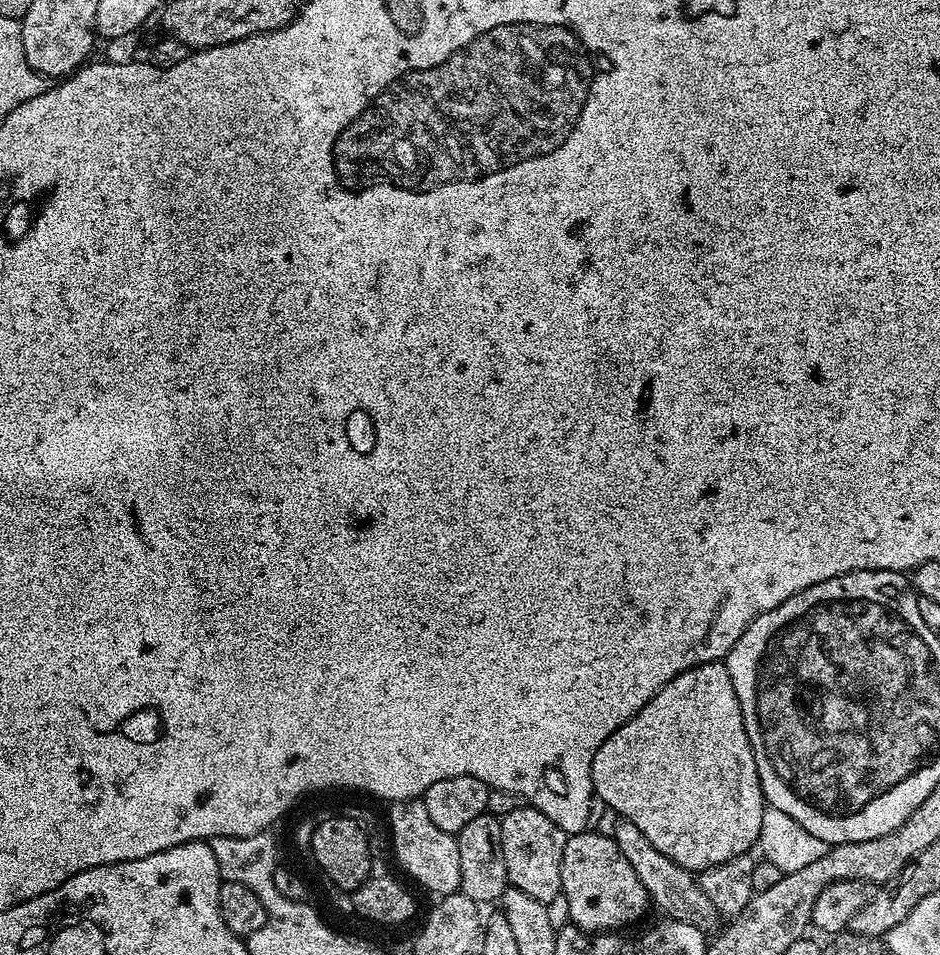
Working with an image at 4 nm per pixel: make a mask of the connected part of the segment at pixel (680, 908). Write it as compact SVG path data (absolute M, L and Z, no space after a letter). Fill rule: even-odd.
M617 819L616 825L610 829L610 835L615 840L618 850L622 850L622 858L630 862L634 874L638 874L638 882L646 886L646 894L653 905L661 908L663 915L670 920L685 920L688 924L696 924L700 928L708 930L718 913L706 894L702 894L699 879L688 869L678 866L674 858L666 858L662 850L654 850L652 843L646 839L646 834L634 826L634 822Z

